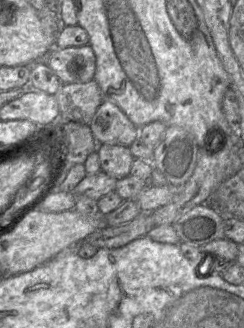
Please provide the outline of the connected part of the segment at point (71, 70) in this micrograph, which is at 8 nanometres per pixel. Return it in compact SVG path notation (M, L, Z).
M89 44L54 47L47 55L46 64L55 72L62 84L84 83L94 79L96 57Z

